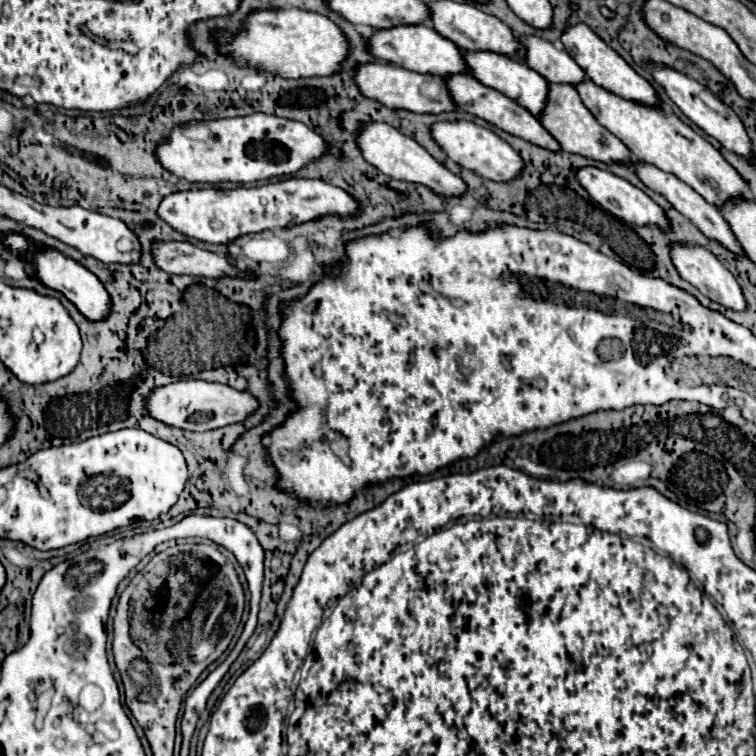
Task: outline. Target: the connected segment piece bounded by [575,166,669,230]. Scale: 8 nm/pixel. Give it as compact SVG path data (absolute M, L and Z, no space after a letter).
M597 166L579 168L579 170L575 172L575 176L577 176L579 184L589 192L589 196L591 196L603 210L611 212L613 216L617 216L617 218L621 218L621 220L627 220L629 224L655 224L655 226L667 230L669 220L667 220L665 212L663 212L643 190L639 190L639 188L633 186L633 184L629 184L627 180L623 180L623 178L619 178L619 176L615 176L615 174L607 172L607 170L601 170L601 168L597 168Z

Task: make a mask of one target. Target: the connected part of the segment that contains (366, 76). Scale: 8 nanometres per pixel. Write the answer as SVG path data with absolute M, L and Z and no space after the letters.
M367 62L359 64L353 80L365 98L377 100L387 108L403 108L419 114L439 114L445 110L455 110L455 104L451 104L451 96L441 76L411 72L399 66L391 66L387 62Z

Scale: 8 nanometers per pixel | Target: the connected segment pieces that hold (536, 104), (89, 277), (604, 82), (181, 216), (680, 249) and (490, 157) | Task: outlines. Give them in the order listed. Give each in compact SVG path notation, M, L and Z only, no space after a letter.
M463 50L463 60L465 60L469 72L481 84L503 92L505 96L509 96L511 100L515 100L517 104L527 108L533 116L537 116L543 110L543 104L547 102L547 82L535 70L527 68L527 64L523 64L521 60L509 58L505 54L489 52L489 50L483 50L483 52L467 52L467 50Z
M5 236L5 244L17 254L17 256L27 256L27 260L35 260L37 264L37 276L39 280L43 280L43 284L63 292L77 308L79 312L89 318L89 320L101 320L107 316L109 312L109 302L111 298L107 296L107 290L103 288L103 284L97 280L97 276L93 276L87 268L83 268L79 262L63 256L61 252L51 252L51 248L31 248L29 240L23 240L23 236Z
M575 24L567 26L567 30L561 34L561 44L569 52L569 56L581 66L585 76L599 84L601 88L607 88L609 92L615 92L617 96L623 96L627 100L635 100L641 104L661 104L655 96L653 86L641 78L613 48L609 48L589 26L585 24Z
M293 176L275 184L251 188L245 186L233 190L199 188L175 192L161 200L157 216L189 238L211 244L229 244L243 234L287 228L325 214L337 214L341 218L347 218L353 216L357 210L359 204L355 204L355 200L351 200L351 196L347 196L347 192L343 192L341 188L335 188L323 180L307 180Z
M671 242L669 252L671 252L671 260L673 260L677 272L681 274L681 278L691 282L699 292L703 292L707 298L711 298L711 302L723 304L723 306L733 308L733 310L743 310L745 308L745 298L743 298L743 292L741 292L735 276L707 248L689 246L689 244L681 244L681 242Z
M457 120L457 122L435 122L431 124L431 136L443 148L443 152L455 160L459 166L473 170L475 174L495 180L495 182L507 182L511 176L517 176L523 170L521 156L497 134L493 134L489 128L483 128L469 120Z

